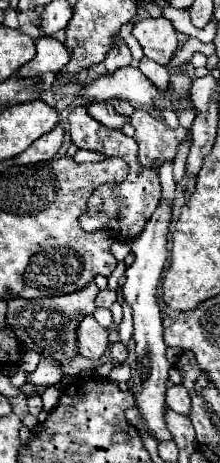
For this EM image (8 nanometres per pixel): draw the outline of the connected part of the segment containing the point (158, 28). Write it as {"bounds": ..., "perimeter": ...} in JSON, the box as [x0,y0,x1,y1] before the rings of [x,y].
{"bounds":[133,17,177,65],"perimeter":[[[149,17],[137,21],[133,27],[133,35],[141,43],[143,53],[159,65],[167,65],[177,51],[177,29],[165,17]]]}

